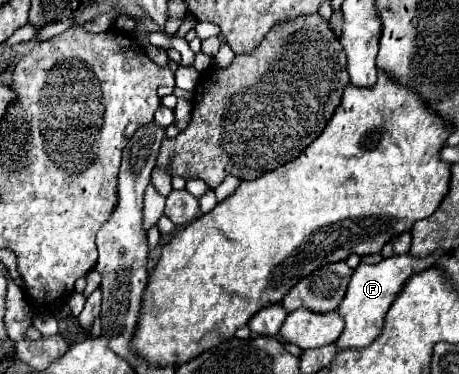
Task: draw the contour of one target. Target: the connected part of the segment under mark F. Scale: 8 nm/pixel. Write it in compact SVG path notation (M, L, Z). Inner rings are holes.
M438 252L432 256L426 256L426 258L414 258L410 254L404 254L404 256L384 258L378 264L360 264L354 270L352 280L348 284L348 292L338 306L338 312L342 314L346 326L344 326L344 332L340 334L340 338L336 340L336 346L340 350L368 346L380 334L386 312L392 306L392 302L398 298L398 294L402 292L408 278L432 268L436 264L436 260L438 260Z

